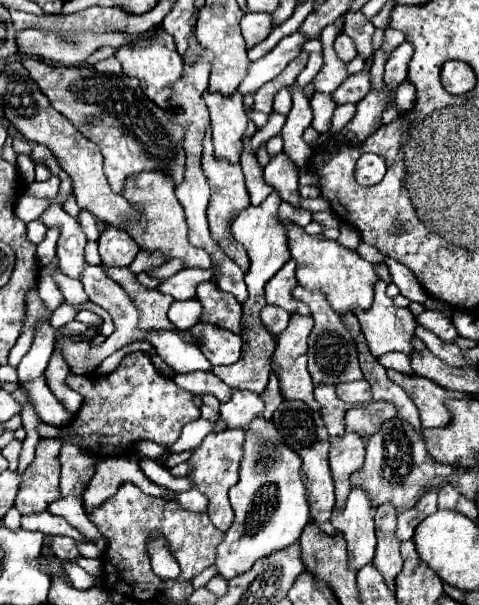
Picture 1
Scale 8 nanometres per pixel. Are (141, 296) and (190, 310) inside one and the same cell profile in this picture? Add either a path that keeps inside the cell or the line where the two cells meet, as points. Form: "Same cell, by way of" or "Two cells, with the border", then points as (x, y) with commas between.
Two cells, with the border (175, 301), (172, 302), (172, 304), (170, 304), (169, 310), (167, 311), (167, 317), (176, 330)

